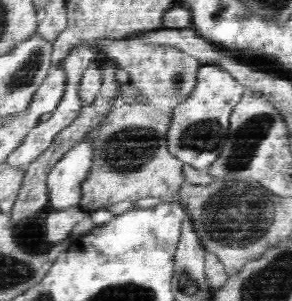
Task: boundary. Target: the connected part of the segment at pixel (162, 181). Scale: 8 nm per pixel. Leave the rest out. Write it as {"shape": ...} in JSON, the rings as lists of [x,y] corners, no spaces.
{"shape":[[[129,38],[123,41],[114,41],[102,40],[98,42],[95,51],[98,55],[104,56],[112,62],[116,68],[125,70],[130,75],[129,84],[134,86],[134,91],[136,91],[136,96],[134,100],[125,102],[123,105],[115,108],[115,111],[112,111],[109,114],[109,119],[107,123],[103,126],[103,131],[99,134],[99,139],[95,142],[95,166],[92,169],[91,175],[83,182],[82,194],[83,197],[80,199],[79,208],[84,212],[85,218],[82,219],[82,222],[78,223],[73,229],[70,236],[75,240],[79,239],[81,236],[88,234],[95,226],[94,214],[100,212],[100,210],[112,208],[113,204],[118,204],[120,201],[125,200],[138,200],[139,198],[148,198],[148,196],[158,197],[162,201],[178,203],[180,200],[180,191],[183,187],[183,184],[186,182],[187,178],[185,177],[183,166],[184,161],[180,160],[177,156],[174,156],[169,151],[168,141],[167,141],[167,132],[171,129],[172,121],[175,116],[175,108],[182,104],[195,89],[196,83],[198,80],[198,74],[200,72],[200,61],[197,58],[194,58],[191,54],[172,46],[171,44],[158,44],[157,42],[148,42],[147,40],[140,40],[139,38]]]}

